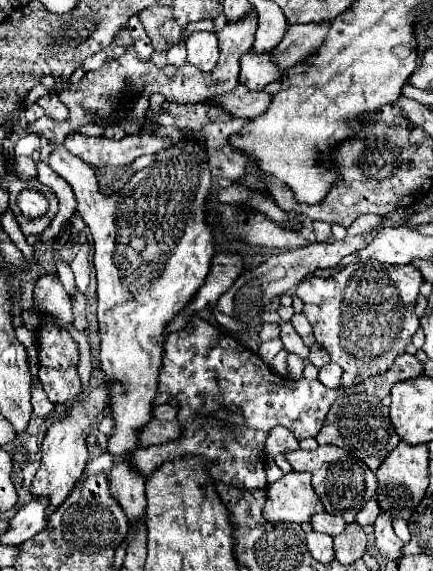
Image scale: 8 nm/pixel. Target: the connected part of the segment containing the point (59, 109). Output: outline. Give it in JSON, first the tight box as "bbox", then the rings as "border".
{"bbox":[36,89,68,121],"border":[[[50,89],[36,103],[44,109],[46,117],[50,117],[54,121],[66,121],[68,119],[68,107],[58,99],[58,89]]]}

